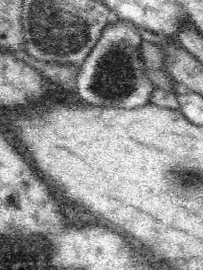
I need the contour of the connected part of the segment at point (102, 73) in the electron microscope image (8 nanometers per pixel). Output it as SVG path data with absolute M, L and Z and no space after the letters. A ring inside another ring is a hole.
M113 17L76 77L74 90L79 98L88 104L119 108L137 108L150 103L149 96L156 86L145 76L146 67L139 55L139 44L143 40L135 30L135 26Z

